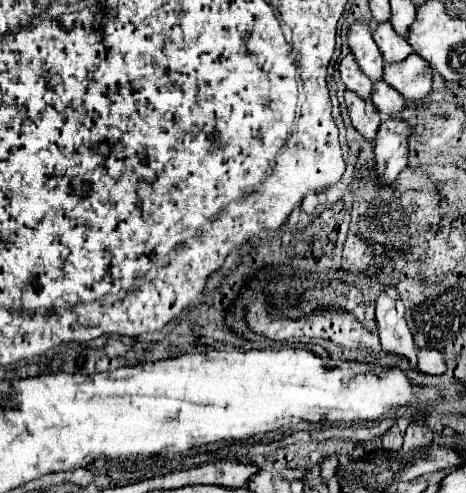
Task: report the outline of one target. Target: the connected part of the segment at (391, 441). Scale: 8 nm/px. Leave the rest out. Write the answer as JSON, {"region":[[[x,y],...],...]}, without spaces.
{"region":[[[395,423],[393,427],[389,427],[389,431],[383,435],[383,449],[399,449],[403,443],[403,433],[399,429],[399,425]]]}

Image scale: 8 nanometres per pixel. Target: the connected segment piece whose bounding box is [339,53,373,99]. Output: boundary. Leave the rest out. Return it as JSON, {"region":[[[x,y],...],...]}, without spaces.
{"region":[[[353,53],[345,55],[343,61],[341,61],[341,67],[339,67],[339,73],[341,73],[341,79],[345,83],[345,87],[349,91],[355,91],[361,99],[369,99],[371,97],[371,79],[359,69]]]}

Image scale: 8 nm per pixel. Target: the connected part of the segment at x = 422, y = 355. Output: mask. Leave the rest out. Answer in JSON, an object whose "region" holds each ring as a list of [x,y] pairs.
{"region":[[[419,349],[417,359],[419,359],[419,371],[425,375],[443,375],[447,371],[443,353],[437,349]]]}

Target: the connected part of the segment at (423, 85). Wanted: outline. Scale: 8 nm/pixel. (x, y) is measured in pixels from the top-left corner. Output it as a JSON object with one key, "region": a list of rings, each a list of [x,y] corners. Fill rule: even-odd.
{"region":[[[415,53],[399,63],[385,63],[383,79],[411,101],[419,101],[431,91],[431,67]]]}

